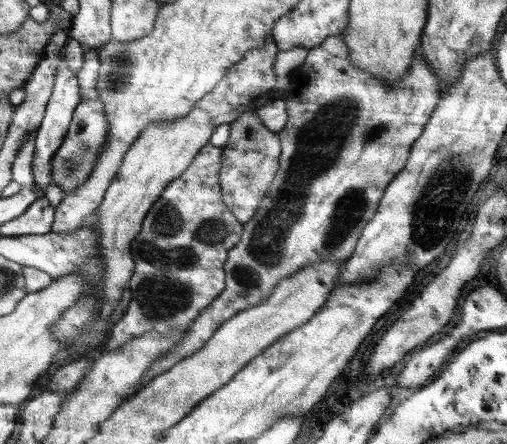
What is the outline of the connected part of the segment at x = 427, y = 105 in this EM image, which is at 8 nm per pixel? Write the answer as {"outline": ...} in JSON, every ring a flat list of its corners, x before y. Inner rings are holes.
{"outline":[[341,33,310,47,304,63,305,82,297,92,297,102,288,100,287,124,278,132,282,152,277,172,255,215,243,227,239,242,230,250,225,261,225,288,192,322,181,342,151,364,152,368,143,376,141,386,197,352,226,320,265,301,279,281,305,265,347,260,353,254,363,228,376,214,387,185,407,164,413,144,423,134,440,101,440,83,425,61,421,44,413,53,407,73,392,84,383,84,379,77,373,77,369,71,349,61,349,47]]}

